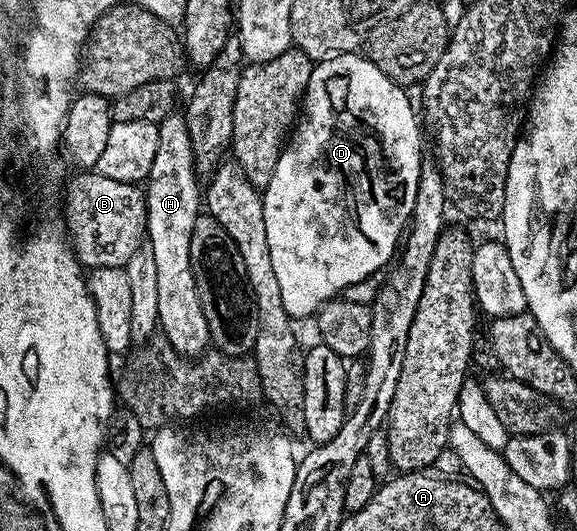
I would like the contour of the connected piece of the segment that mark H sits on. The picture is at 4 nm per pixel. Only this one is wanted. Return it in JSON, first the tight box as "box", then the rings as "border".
{"box":[144,115,211,358],"border":[[[184,115],[168,116],[157,125],[157,129],[159,150],[155,150],[155,162],[151,162],[147,187],[144,189],[147,247],[151,254],[155,254],[159,293],[157,323],[160,335],[180,356],[196,358],[211,344],[207,318],[203,314],[203,306],[199,306],[199,290],[191,270],[191,230],[203,208],[203,188],[193,166],[191,138],[187,134]]]}

